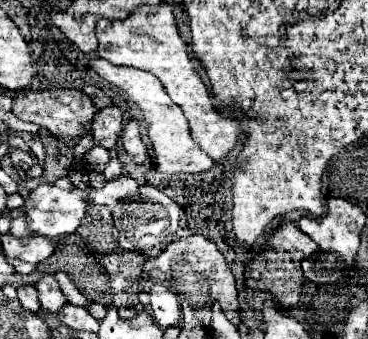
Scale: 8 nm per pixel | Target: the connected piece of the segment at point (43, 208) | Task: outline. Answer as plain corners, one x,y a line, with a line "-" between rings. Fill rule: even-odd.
50,183
38,185
36,189
30,191
30,203
24,203
24,213
28,217
30,231
42,237
50,237
50,239
74,233
88,207
86,195
88,195
88,189
60,189

